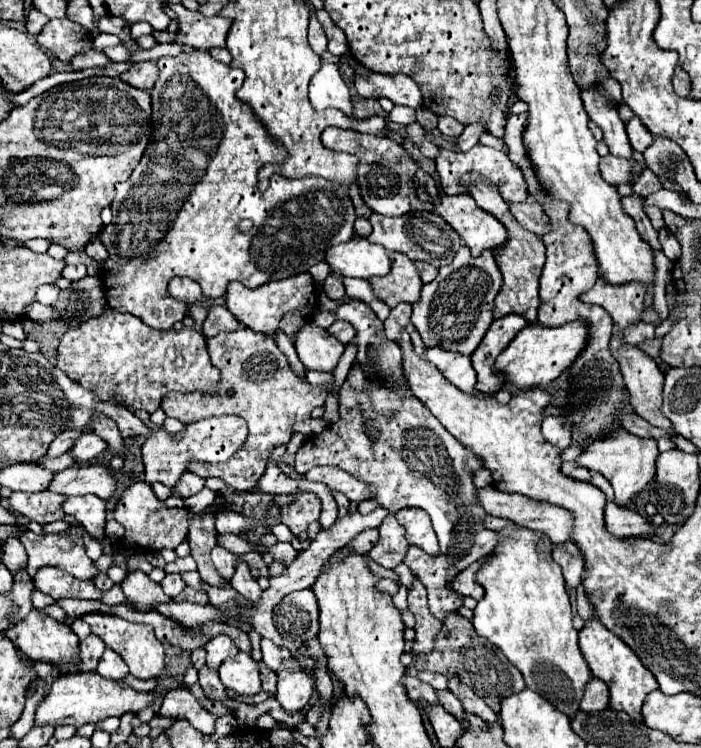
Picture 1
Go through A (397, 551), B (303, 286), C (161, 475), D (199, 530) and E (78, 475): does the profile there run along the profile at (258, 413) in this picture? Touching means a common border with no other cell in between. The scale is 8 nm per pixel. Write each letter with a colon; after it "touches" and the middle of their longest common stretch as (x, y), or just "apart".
A: apart
B: touches (257, 332)
C: touches (235, 452)
D: apart
E: apart

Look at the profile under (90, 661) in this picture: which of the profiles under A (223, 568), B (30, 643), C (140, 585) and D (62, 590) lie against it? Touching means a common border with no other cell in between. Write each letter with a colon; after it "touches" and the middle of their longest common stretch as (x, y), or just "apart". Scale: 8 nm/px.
A: apart
B: touches (80, 656)
C: apart
D: apart

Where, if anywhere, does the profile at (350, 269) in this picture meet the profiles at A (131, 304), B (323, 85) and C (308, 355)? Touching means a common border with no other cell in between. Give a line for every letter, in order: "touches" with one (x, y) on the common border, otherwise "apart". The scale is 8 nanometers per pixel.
A: touches (337, 244)
B: apart
C: apart

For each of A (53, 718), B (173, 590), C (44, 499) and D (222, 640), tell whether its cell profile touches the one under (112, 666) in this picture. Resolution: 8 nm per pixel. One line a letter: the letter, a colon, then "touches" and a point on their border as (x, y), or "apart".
A: touches (108, 677)
B: apart
C: apart
D: apart

